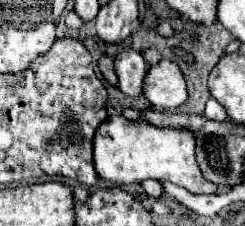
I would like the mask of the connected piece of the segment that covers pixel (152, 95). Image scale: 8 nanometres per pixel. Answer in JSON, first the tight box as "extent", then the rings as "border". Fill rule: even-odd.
{"extent":[145,60,187,108],"border":[[[161,60],[159,64],[151,66],[145,76],[145,98],[157,108],[177,108],[187,102],[187,88],[185,78],[177,62]]]}

